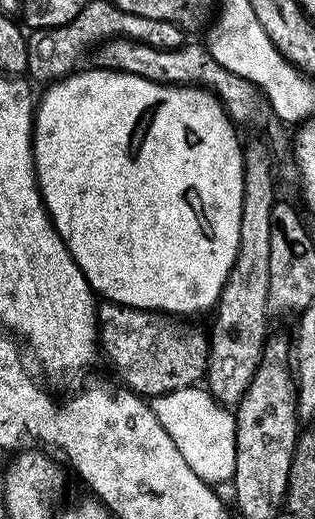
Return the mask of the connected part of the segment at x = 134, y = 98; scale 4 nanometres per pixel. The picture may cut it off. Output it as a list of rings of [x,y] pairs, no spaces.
[[[90,68],[83,70],[80,74],[71,74],[60,77],[59,81],[50,83],[47,90],[37,102],[37,109],[33,115],[33,137],[31,139],[31,151],[35,157],[35,178],[39,181],[39,195],[43,198],[43,203],[47,205],[47,215],[51,217],[51,223],[61,236],[61,240],[67,246],[67,250],[73,256],[75,263],[81,268],[81,272],[87,278],[96,295],[102,296],[108,302],[119,302],[121,305],[130,306],[132,304],[149,304],[152,311],[159,311],[160,314],[170,316],[180,316],[179,314],[199,314],[202,310],[210,311],[218,303],[223,285],[227,283],[229,272],[237,260],[237,252],[241,244],[241,204],[243,203],[243,152],[244,147],[234,146],[231,143],[231,129],[233,123],[227,111],[223,109],[222,102],[206,88],[196,88],[189,86],[166,86],[164,82],[154,82],[145,80],[136,74],[122,74],[120,70],[104,70],[102,68]]]

